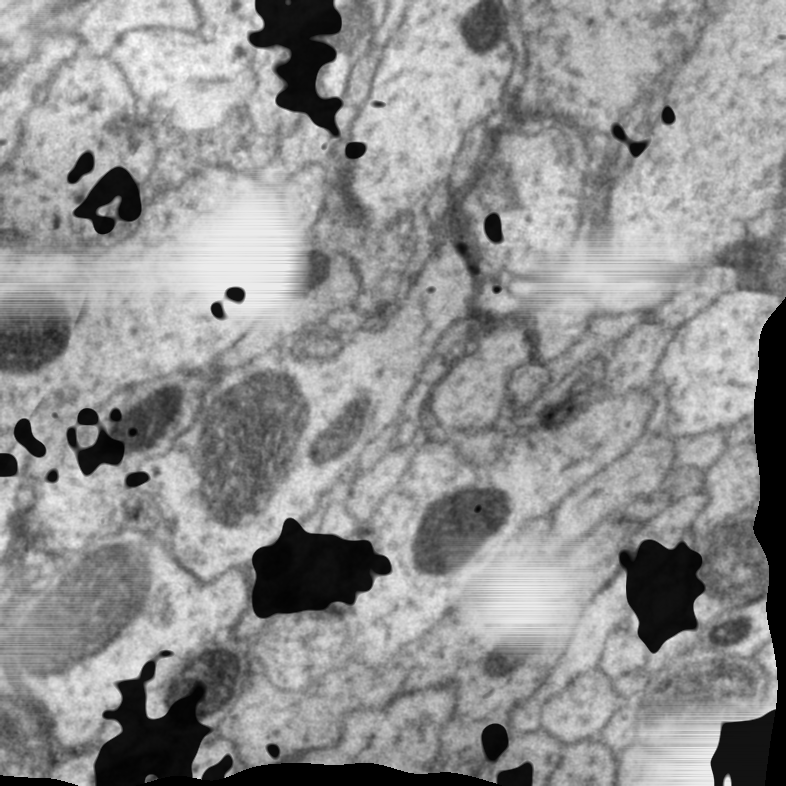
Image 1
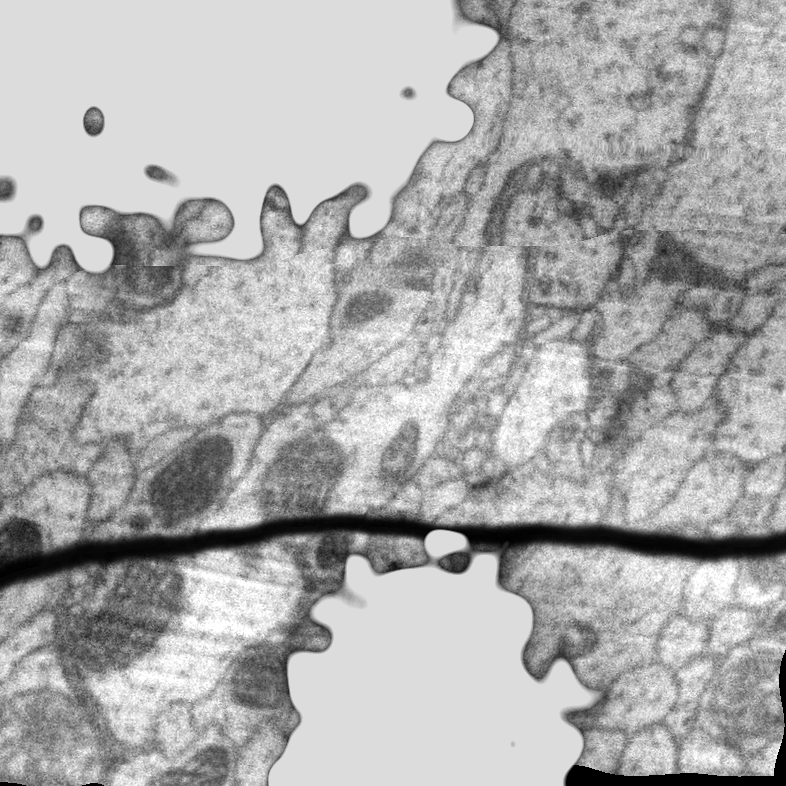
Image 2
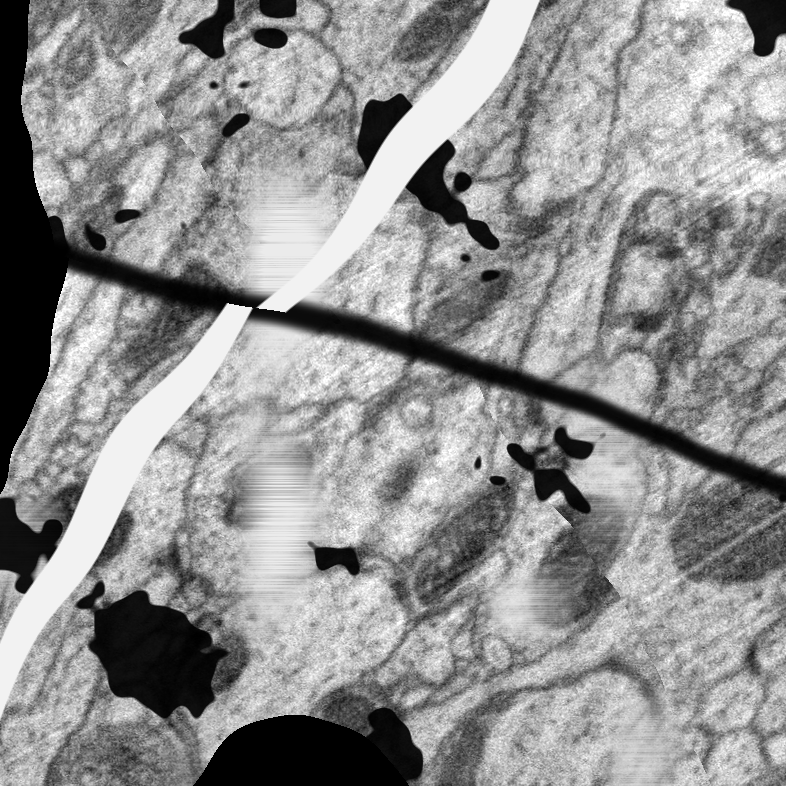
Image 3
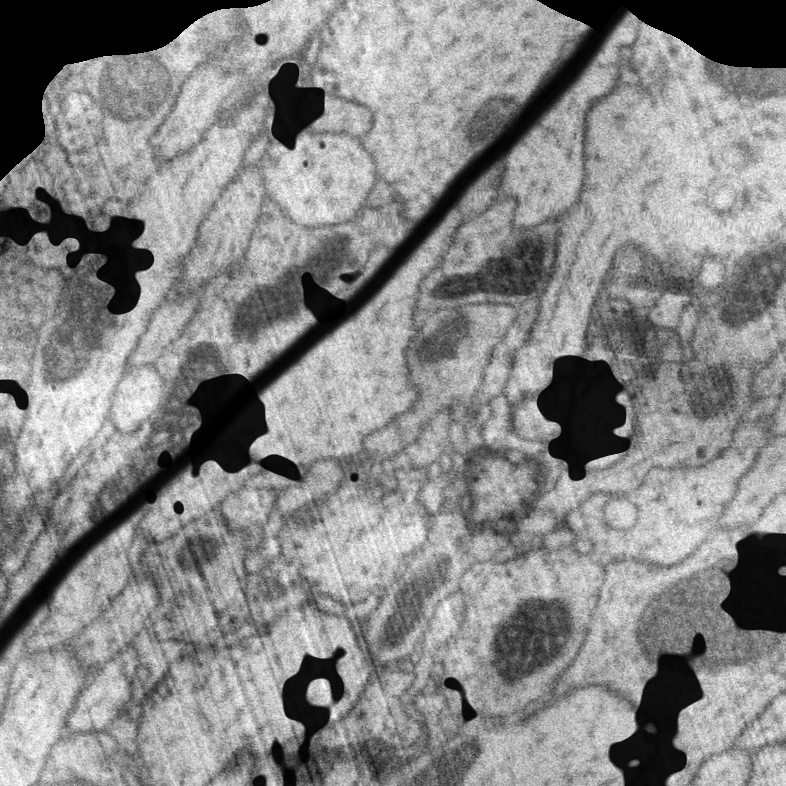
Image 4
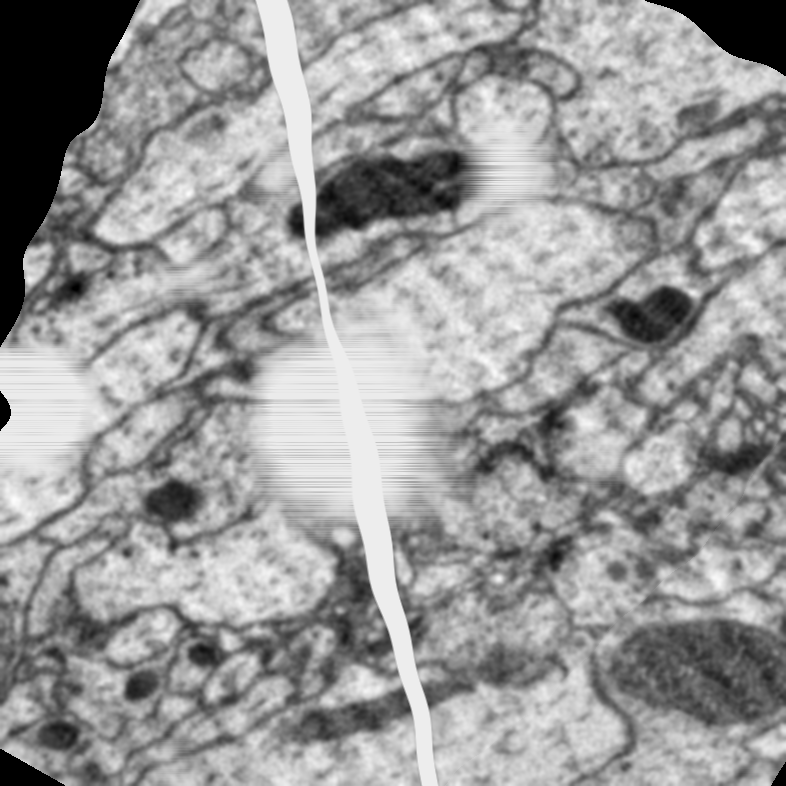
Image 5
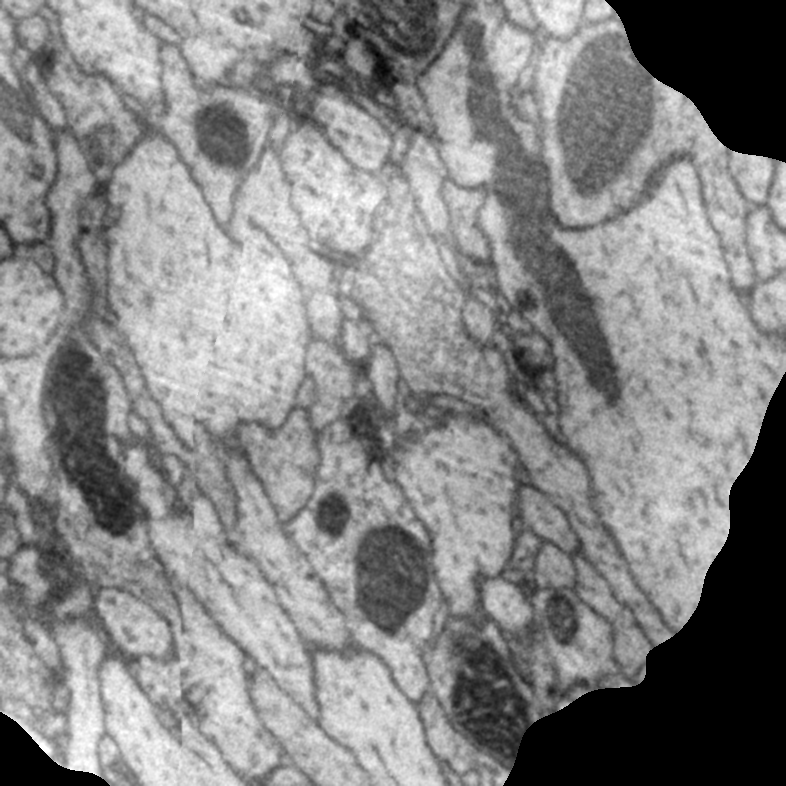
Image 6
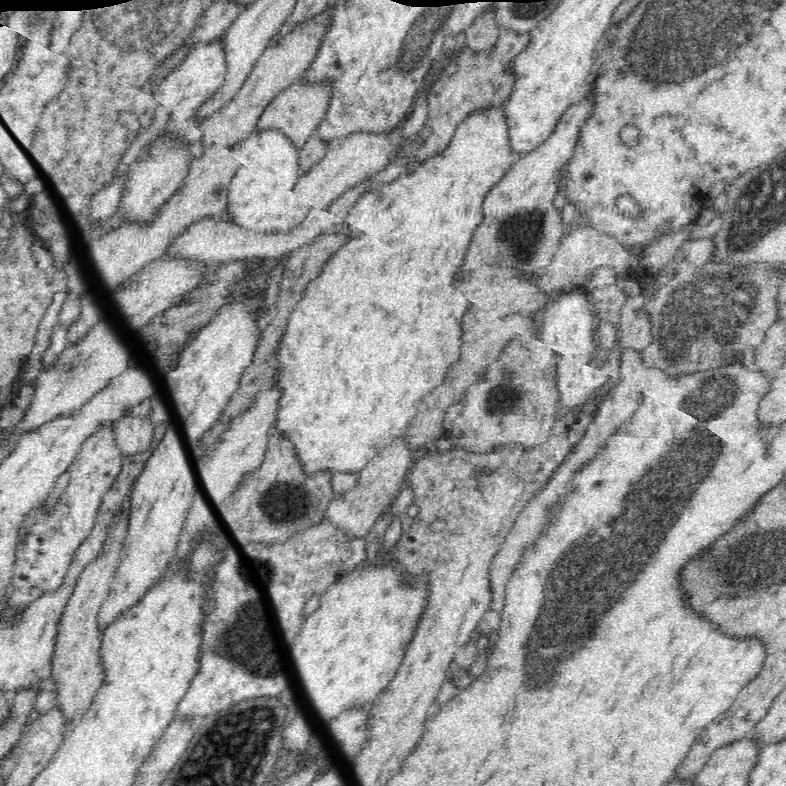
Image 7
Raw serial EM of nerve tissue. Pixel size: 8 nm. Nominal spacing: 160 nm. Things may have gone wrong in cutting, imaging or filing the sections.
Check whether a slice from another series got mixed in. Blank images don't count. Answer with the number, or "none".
none

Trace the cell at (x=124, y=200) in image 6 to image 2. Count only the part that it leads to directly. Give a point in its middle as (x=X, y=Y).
(x=239, y=334)

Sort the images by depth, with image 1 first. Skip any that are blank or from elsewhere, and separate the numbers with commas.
1, 2, 3, 4, 5, 6, 7

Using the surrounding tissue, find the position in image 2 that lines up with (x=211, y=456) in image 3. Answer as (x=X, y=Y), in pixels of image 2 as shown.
(x=127, y=462)

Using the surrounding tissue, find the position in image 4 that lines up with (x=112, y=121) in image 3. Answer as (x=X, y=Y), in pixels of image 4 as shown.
(x=111, y=183)

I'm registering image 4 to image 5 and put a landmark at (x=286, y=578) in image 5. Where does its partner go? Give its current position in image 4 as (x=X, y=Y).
(x=354, y=646)

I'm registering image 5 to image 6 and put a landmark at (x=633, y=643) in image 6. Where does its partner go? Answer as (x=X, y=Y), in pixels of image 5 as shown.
(x=144, y=740)

